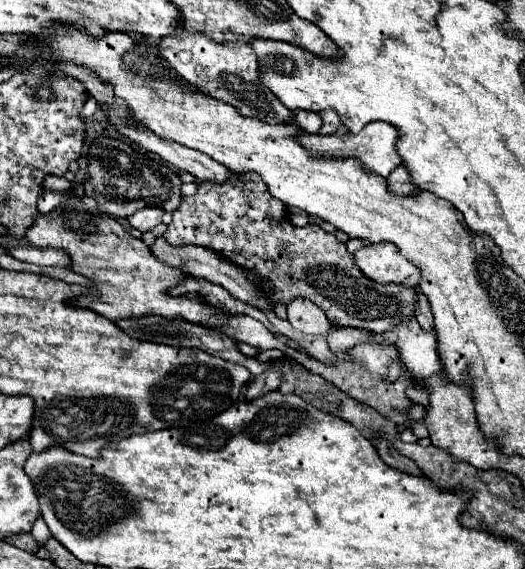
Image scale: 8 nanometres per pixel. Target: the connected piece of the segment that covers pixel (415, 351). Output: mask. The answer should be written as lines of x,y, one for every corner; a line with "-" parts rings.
408,320
384,334
374,334
376,342
394,344
400,352
402,364
410,370
416,382
440,370
436,354
436,334
424,332
416,320

